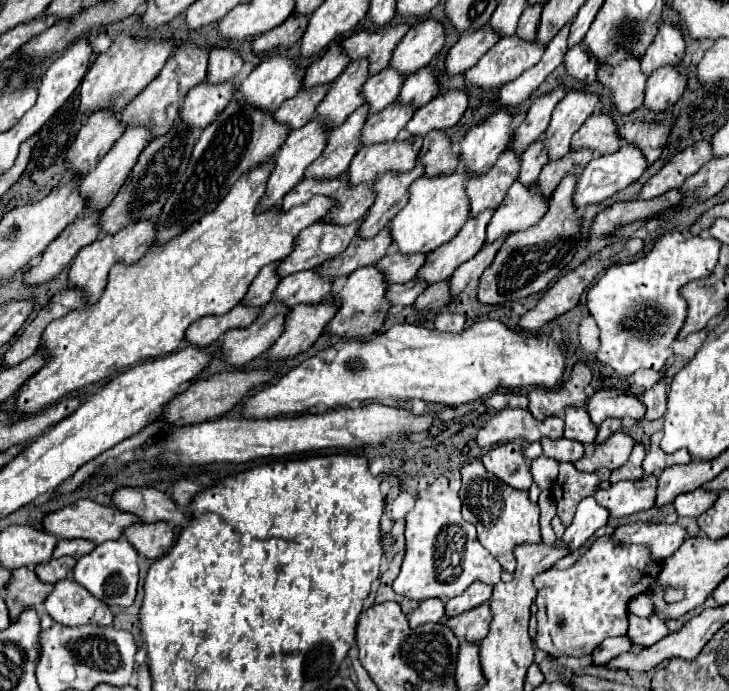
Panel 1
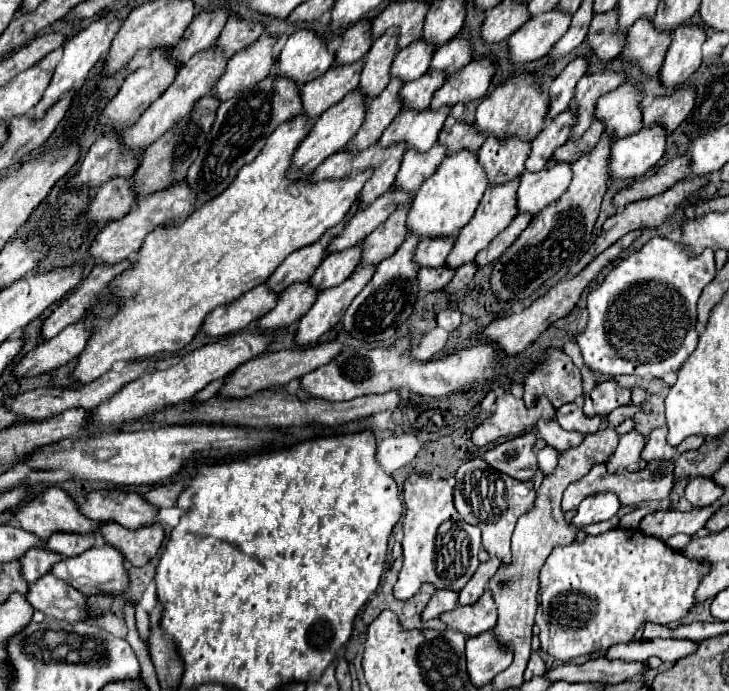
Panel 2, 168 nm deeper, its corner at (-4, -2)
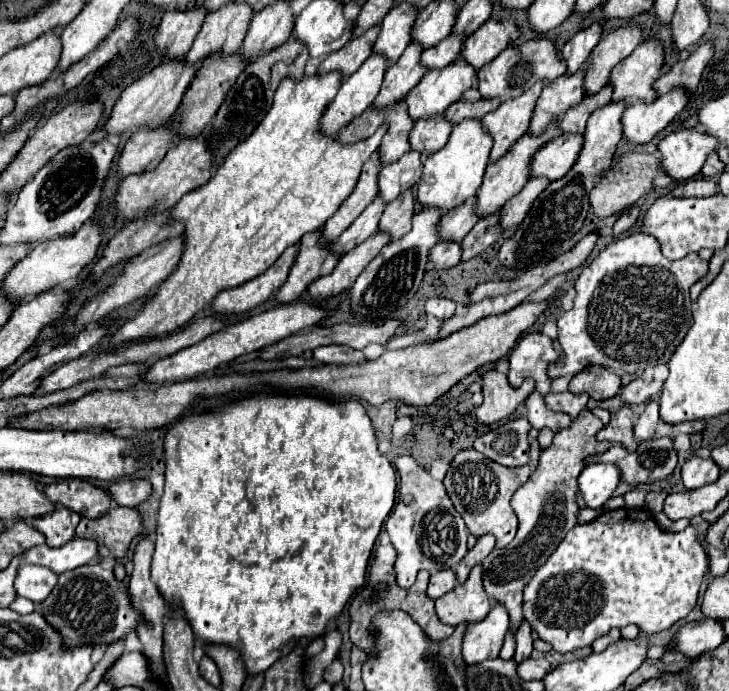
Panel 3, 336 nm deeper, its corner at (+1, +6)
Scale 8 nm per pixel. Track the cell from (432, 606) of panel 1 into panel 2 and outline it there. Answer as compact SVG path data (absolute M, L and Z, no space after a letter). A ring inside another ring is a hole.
M436 590L436 594L430 598L428 606L424 608L422 618L424 618L424 620L438 618L442 612L448 612L448 610L456 608L456 604L458 604L458 594L456 594L456 592L450 592L450 590Z

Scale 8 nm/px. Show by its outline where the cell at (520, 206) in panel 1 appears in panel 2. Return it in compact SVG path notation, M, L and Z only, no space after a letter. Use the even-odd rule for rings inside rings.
M552 158L540 172L526 170L518 188L518 212L536 216L542 208L552 204L566 192L570 180L570 164L556 164L556 160Z

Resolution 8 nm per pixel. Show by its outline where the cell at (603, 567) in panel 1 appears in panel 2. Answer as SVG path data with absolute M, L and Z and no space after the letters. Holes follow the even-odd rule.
M612 528L604 534L598 534L598 536L586 536L582 542L572 542L568 546L556 546L554 552L550 554L550 558L546 560L546 564L542 566L542 572L540 572L540 590L538 590L538 614L536 614L536 626L540 628L540 642L542 642L542 650L548 652L550 656L562 660L562 662L570 662L572 658L576 656L582 656L582 654L592 654L592 652L606 652L610 646L614 644L620 644L620 642L630 642L632 636L636 634L636 630L644 624L644 622L654 622L654 624L670 624L670 622L678 622L682 620L690 610L692 606L696 604L696 598L694 598L694 592L698 588L698 584L702 582L702 578L710 572L710 566L708 566L708 560L694 560L694 558L688 558L686 554L678 552L678 550L672 550L670 546L666 546L660 538L654 538L654 536L646 536L644 532L640 530L626 530L626 528Z

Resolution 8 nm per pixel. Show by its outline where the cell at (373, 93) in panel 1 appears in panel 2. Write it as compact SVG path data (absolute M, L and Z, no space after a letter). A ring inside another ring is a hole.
M424 38L408 44L408 48L402 48L392 62L392 78L400 78L402 82L420 78L428 70L432 52L436 52L436 46L426 42Z

